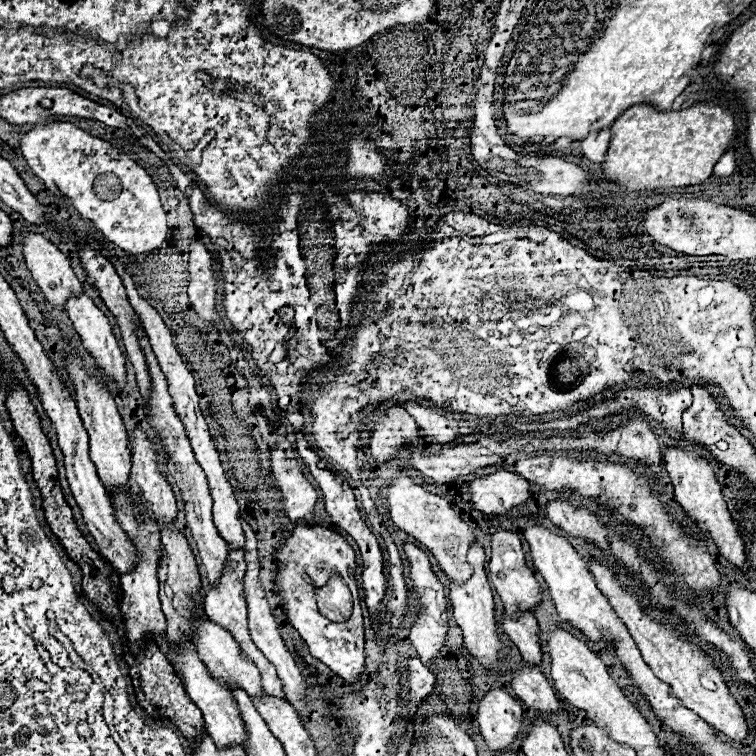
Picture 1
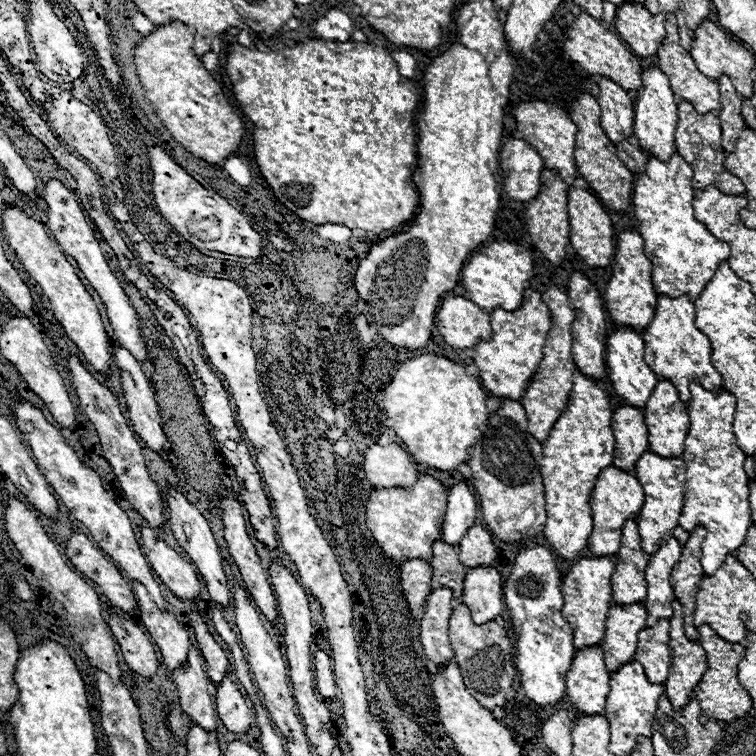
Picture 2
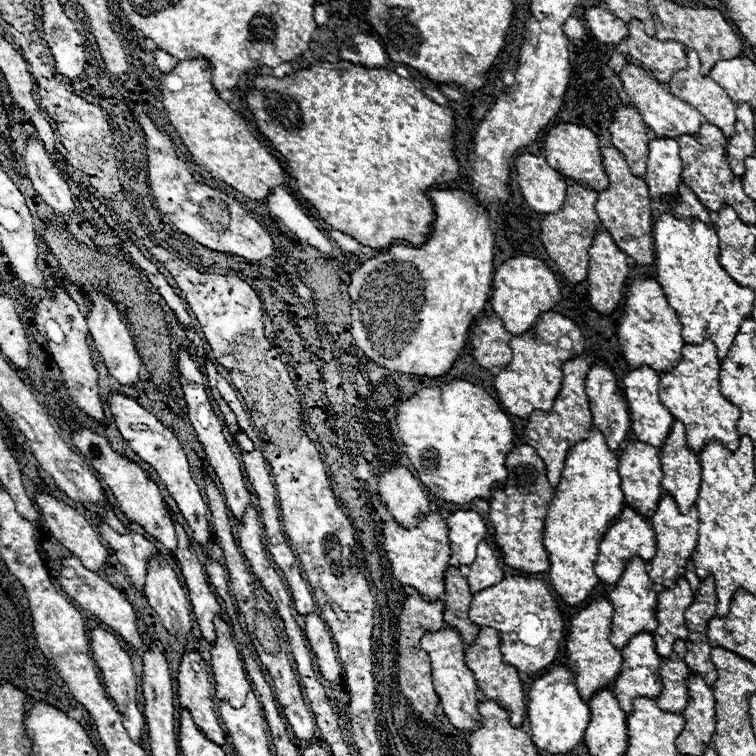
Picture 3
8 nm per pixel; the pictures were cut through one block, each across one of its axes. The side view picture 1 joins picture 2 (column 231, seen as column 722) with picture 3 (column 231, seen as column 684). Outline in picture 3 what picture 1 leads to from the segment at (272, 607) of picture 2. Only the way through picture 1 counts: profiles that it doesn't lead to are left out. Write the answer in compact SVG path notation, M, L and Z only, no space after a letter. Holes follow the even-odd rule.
M180 350L178 352L178 370L180 370L180 384L182 384L182 390L184 390L184 398L186 398L186 404L188 404L188 416L190 416L190 422L198 434L198 440L206 452L206 460L208 464L214 468L216 476L218 476L218 482L220 482L220 490L224 494L224 500L232 512L232 518L236 520L236 524L240 524L246 508L250 506L250 492L246 490L244 486L244 476L242 476L242 470L240 470L240 462L236 458L236 454L232 452L230 444L228 444L228 438L226 438L226 430L222 428L222 422L218 420L218 416L214 414L214 408L212 408L212 402L210 402L210 396L208 396L208 388L206 388L206 380L202 376L202 372L198 370L198 364L184 352Z

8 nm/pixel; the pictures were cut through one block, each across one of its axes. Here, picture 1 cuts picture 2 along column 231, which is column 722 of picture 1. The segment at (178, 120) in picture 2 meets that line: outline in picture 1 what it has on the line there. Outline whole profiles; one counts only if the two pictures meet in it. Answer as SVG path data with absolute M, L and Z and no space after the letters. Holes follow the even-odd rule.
M696 102L690 108L680 110L668 110L662 112L652 104L636 104L630 106L612 126L612 140L606 154L606 160L602 164L604 176L612 182L618 182L628 192L640 192L640 190L656 190L656 188L672 188L672 186L692 186L706 182L716 166L716 162L722 158L722 154L728 150L728 144L734 138L736 132L736 116L734 110L728 106L720 106L714 102Z

